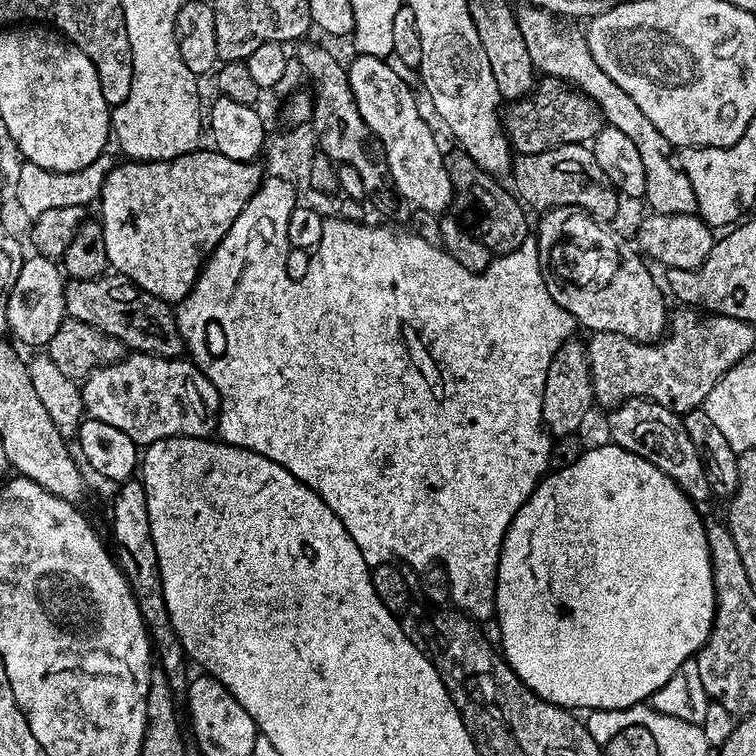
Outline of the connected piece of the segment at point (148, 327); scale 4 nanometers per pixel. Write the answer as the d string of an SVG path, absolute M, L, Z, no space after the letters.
M110 272L98 279L69 279L64 287L64 309L69 319L86 322L118 338L127 349L168 359L179 359L185 353L173 307L117 273Z

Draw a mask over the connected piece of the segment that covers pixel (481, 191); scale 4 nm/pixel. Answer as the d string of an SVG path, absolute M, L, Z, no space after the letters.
M462 150L455 151L452 153L449 151L444 157L446 174L450 174L453 193L457 197L465 196L466 199L473 200L480 207L481 214L484 215L480 220L480 225L475 225L476 235L497 257L503 258L506 254L517 252L518 246L527 244L530 240L528 220L524 217L525 205L509 189L508 193L496 181L499 179L493 173L486 171L485 168L478 167L474 158L470 158L470 154L466 154Z

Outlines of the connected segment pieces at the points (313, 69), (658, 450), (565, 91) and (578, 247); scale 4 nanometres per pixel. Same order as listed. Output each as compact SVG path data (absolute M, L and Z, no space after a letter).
M301 43L297 47L301 48L297 50L296 56L300 59L305 74L316 83L310 123L316 131L319 151L332 162L349 164L354 166L354 170L358 170L358 178L362 178L367 199L382 215L389 216L392 220L407 221L410 216L409 205L400 199L394 186L382 142L377 140L370 126L366 126L362 114L358 112L358 102L354 100L354 94L348 85L345 65L340 65L322 45L308 43Z
M628 400L617 404L607 416L607 439L611 443L638 454L638 458L646 458L646 462L654 462L654 466L670 477L693 502L701 502L713 495L712 484L704 469L704 459L698 450L694 450L694 442L690 442L690 434L686 434L684 421L677 413L666 406L658 406L658 402L653 400Z
M546 75L537 79L527 96L511 101L503 109L502 123L509 145L522 156L542 154L546 150L567 144L591 142L606 127L599 106L585 92L579 92L564 80Z
M562 206L561 208L550 208L550 209L547 209L547 211L545 211L543 215L541 216L544 216L544 217L542 217L540 220L540 233L538 233L537 236L535 233L534 243L536 243L536 245L538 246L538 250L540 251L540 269L542 270L542 274L544 275L544 281L546 282L546 290L550 292L550 298L554 298L554 302L558 302L558 306L562 306L562 310L566 310L569 314L571 314L573 321L575 321L575 323L579 325L579 327L581 324L582 327L588 328L587 331L589 333L613 332L614 334L622 334L623 336L625 336L626 338L630 338L631 340L637 340L640 344L651 344L653 342L659 341L661 337L665 335L666 329L668 327L668 322L670 319L670 308L667 308L667 306L664 305L665 293L662 291L662 288L661 288L662 293L660 293L660 288L658 285L656 285L656 280L654 277L652 277L651 270L647 268L647 266L649 267L649 265L646 263L645 257L641 255L641 253L637 251L637 249L633 247L631 243L629 243L630 245L628 245L627 242L624 241L623 238L620 237L618 233L611 232L611 230L608 229L611 227L605 226L603 223L601 223L601 221L593 218L591 214L589 214L588 212L583 212L583 210L581 210L580 208L575 208L574 206Z

